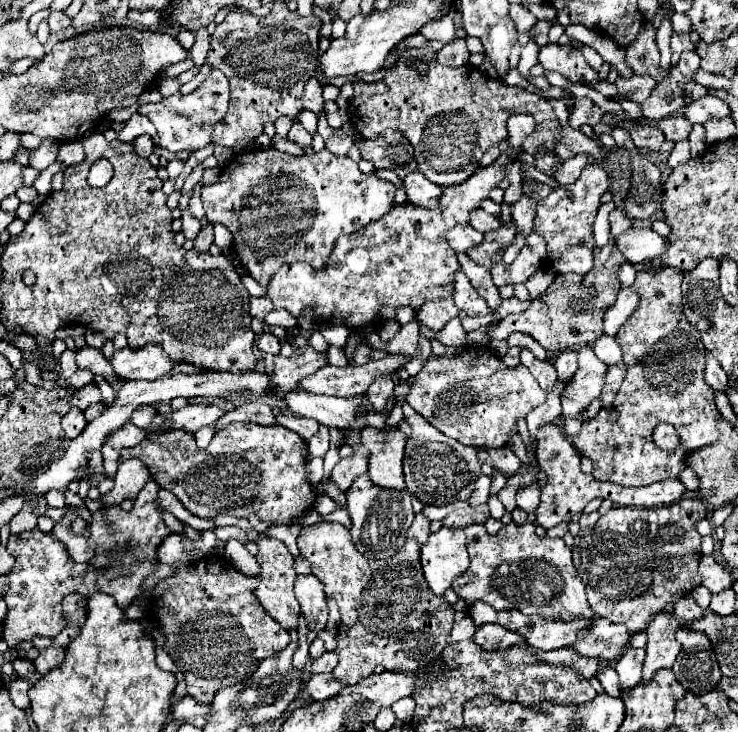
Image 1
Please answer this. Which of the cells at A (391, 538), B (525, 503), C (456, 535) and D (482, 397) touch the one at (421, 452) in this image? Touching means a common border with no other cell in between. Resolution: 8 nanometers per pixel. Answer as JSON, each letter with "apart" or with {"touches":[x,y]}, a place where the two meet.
{"A":{"touches":[410,492]},"B":"apart","C":"apart","D":{"touches":[438,428]}}

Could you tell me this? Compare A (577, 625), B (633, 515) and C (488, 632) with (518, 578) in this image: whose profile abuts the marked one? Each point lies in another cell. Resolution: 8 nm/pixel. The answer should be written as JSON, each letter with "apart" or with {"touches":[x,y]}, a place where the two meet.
{"A":{"touches":[528,614]},"B":{"touches":[582,582]},"C":"apart"}

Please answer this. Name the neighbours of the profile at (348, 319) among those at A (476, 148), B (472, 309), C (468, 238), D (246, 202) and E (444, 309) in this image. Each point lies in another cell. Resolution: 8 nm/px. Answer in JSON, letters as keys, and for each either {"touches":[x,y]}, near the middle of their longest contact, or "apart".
{"A":{"touches":[461,182]},"B":{"touches":[453,282]},"C":{"touches":[446,232]},"D":{"touches":[332,250]},"E":{"touches":[432,300]}}

